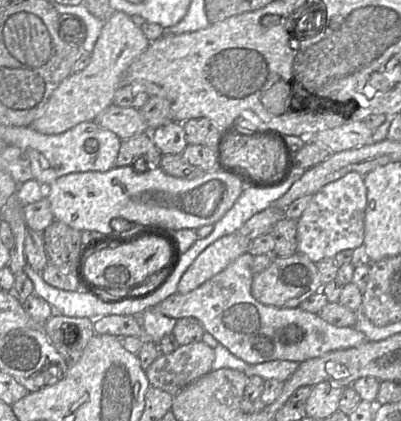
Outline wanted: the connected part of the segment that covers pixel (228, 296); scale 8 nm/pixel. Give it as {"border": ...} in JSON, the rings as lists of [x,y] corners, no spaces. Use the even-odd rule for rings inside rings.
{"border":[[[248,252],[238,256],[224,270],[185,293],[174,293],[160,302],[157,311],[167,317],[195,318],[220,344],[249,365],[271,360],[303,362],[333,350],[346,349],[369,341],[354,327],[337,327],[318,314],[299,306],[280,308],[258,302],[251,294],[254,256]]]}

